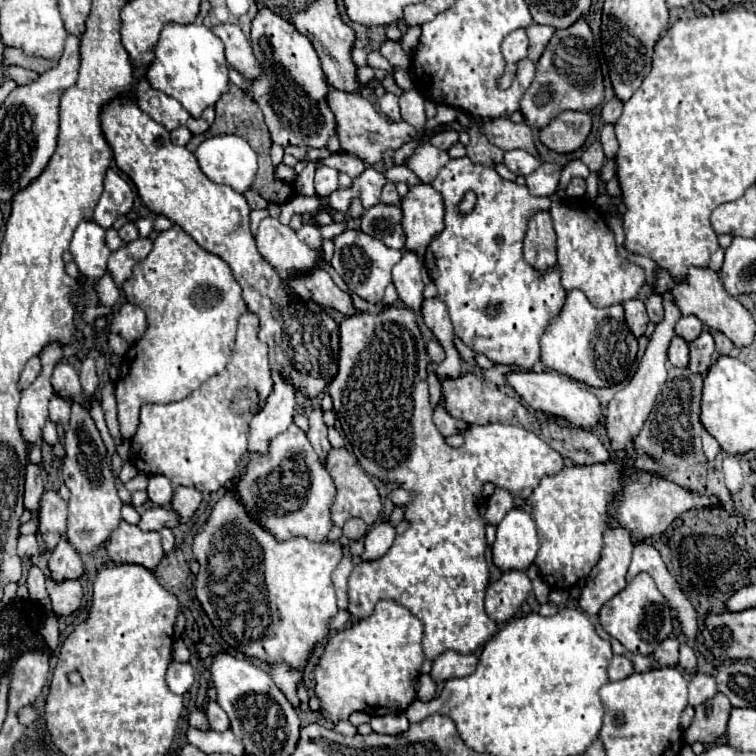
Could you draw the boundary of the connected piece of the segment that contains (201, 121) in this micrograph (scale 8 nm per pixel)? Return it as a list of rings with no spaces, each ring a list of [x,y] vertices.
[[[191,117],[191,119],[189,119],[189,123],[187,123],[187,127],[189,127],[189,131],[191,131],[191,133],[195,133],[195,135],[205,133],[205,131],[209,129],[209,119],[205,119],[205,117],[195,119],[195,117]]]

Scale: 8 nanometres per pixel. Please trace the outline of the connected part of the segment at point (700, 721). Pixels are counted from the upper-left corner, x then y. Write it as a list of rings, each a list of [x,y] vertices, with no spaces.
[[[717,693],[703,705],[695,707],[693,723],[685,731],[687,743],[689,745],[695,741],[713,743],[719,737],[723,737],[727,729],[727,721],[729,721],[729,711],[731,711],[731,703],[723,693]]]

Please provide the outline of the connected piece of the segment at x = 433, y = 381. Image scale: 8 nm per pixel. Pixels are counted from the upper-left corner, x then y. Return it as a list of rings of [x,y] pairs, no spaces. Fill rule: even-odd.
[[[429,373],[429,397],[431,397],[431,407],[433,409],[439,407],[439,403],[441,403],[441,387],[439,387],[439,379],[433,373]]]

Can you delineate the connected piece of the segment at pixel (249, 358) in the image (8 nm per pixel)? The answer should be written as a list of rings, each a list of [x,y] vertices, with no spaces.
[[[243,313],[237,341],[227,369],[209,377],[189,397],[169,403],[141,407],[141,423],[131,439],[131,461],[145,475],[165,475],[173,489],[195,487],[201,493],[223,489],[235,475],[235,465],[247,449],[249,421],[273,391],[267,367],[267,345],[259,341],[257,315]]]

